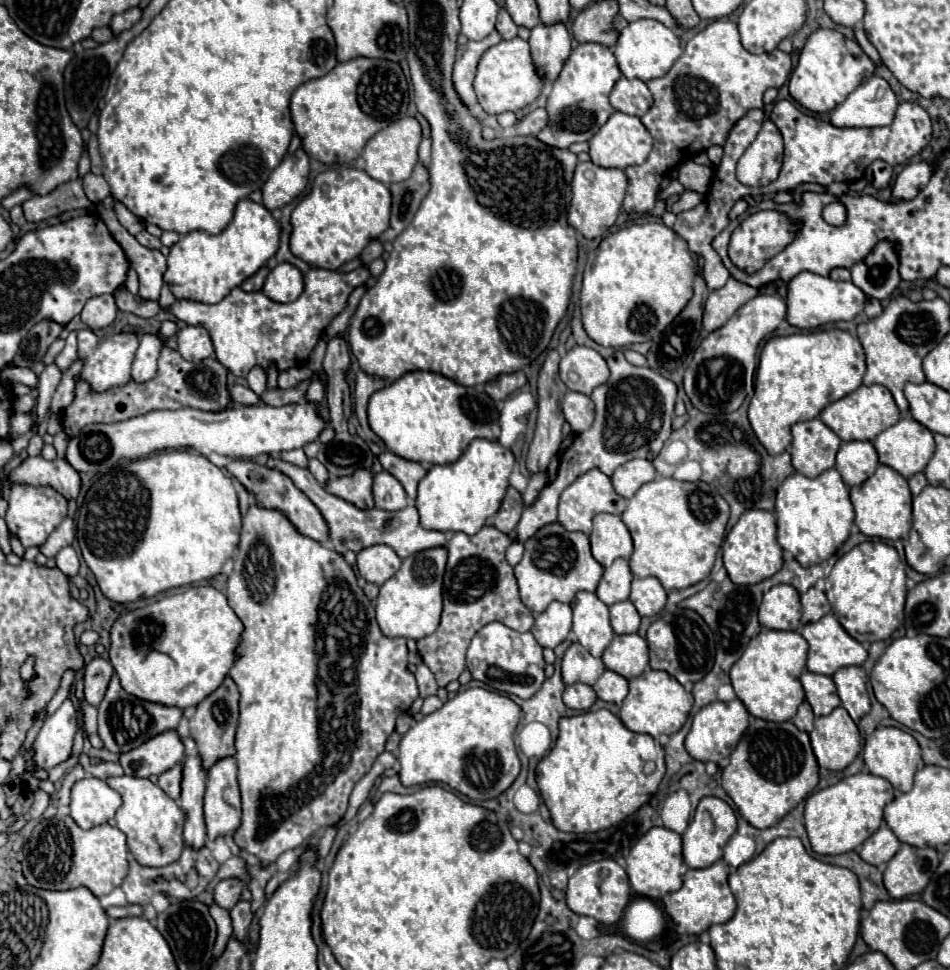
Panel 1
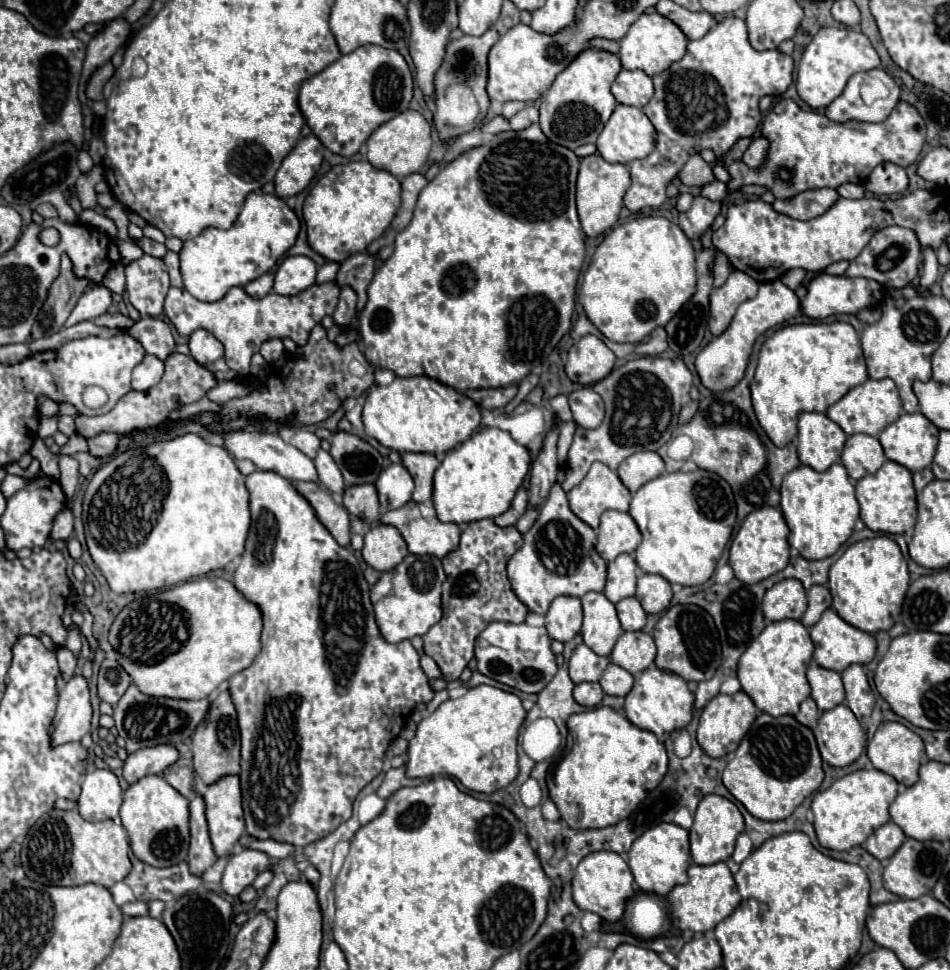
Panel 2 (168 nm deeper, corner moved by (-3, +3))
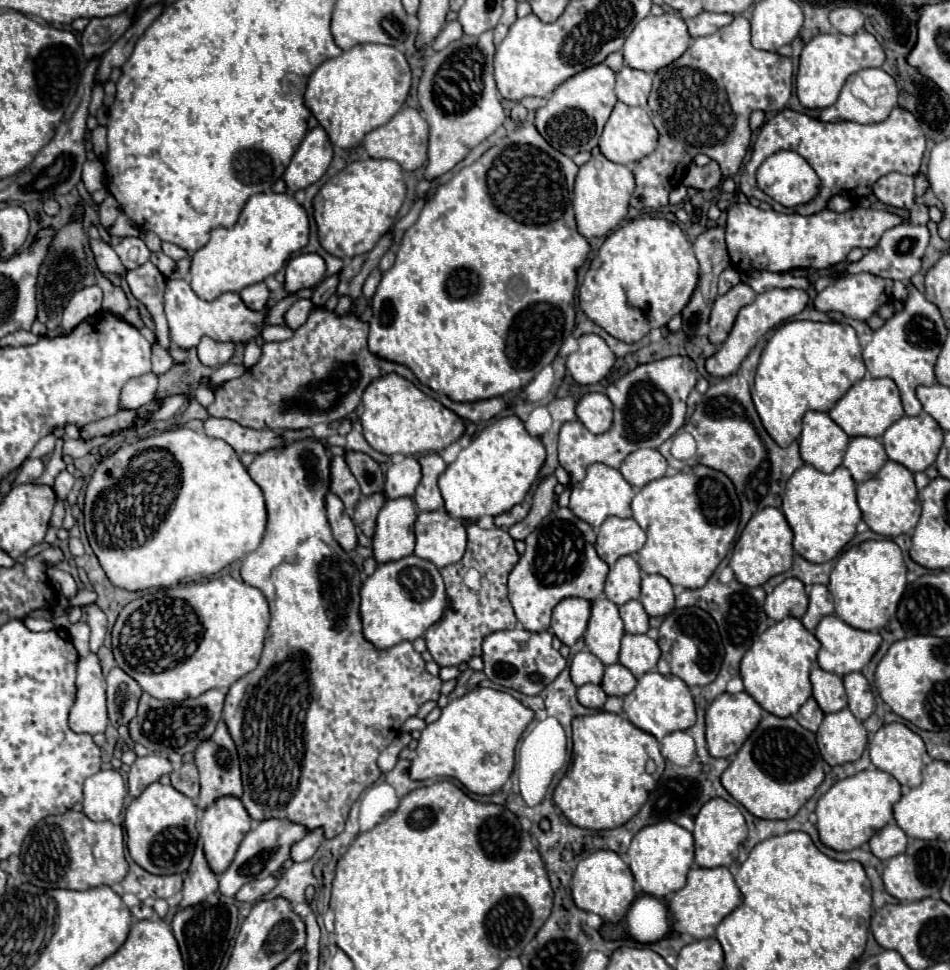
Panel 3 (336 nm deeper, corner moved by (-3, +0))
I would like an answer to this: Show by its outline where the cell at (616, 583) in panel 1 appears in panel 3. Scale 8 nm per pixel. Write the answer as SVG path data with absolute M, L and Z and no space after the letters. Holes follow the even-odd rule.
M631 555L621 557L609 569L605 581L605 597L615 605L623 605L639 597L639 583L641 583L641 569L637 561Z

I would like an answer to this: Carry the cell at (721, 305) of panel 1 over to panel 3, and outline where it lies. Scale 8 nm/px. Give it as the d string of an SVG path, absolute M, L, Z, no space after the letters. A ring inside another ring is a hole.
M739 283L731 287L725 295L719 295L715 299L713 309L711 309L711 321L709 321L709 327L711 327L709 341L713 345L721 345L727 339L739 309L743 305L749 305L755 297L757 293L747 283Z

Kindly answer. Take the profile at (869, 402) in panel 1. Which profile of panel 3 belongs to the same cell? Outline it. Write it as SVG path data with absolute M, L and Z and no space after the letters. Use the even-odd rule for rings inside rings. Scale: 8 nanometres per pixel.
M863 377L857 381L839 401L837 405L829 411L829 417L849 435L867 435L867 437L881 437L889 425L899 421L905 415L901 399L899 399L899 389L891 379L875 379L875 377Z

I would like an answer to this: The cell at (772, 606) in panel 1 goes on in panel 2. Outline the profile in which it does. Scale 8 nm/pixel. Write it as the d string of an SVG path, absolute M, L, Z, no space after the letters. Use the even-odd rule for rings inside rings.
M789 578L777 582L763 598L763 614L767 620L801 620L807 608L805 588L799 580Z

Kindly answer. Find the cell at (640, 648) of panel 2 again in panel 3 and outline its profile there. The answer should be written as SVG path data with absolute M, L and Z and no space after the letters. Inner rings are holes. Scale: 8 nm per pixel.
M625 635L621 641L619 663L625 665L635 677L641 677L655 669L661 651L653 639L647 635Z

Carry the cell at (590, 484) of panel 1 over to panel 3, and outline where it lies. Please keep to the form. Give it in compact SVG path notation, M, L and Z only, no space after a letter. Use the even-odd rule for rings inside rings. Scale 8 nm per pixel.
M593 463L587 469L587 477L573 485L571 491L571 503L569 509L583 521L587 521L591 527L599 527L609 515L615 517L631 517L631 499L635 491L633 487L623 479L623 475L617 469L611 469L603 463Z

